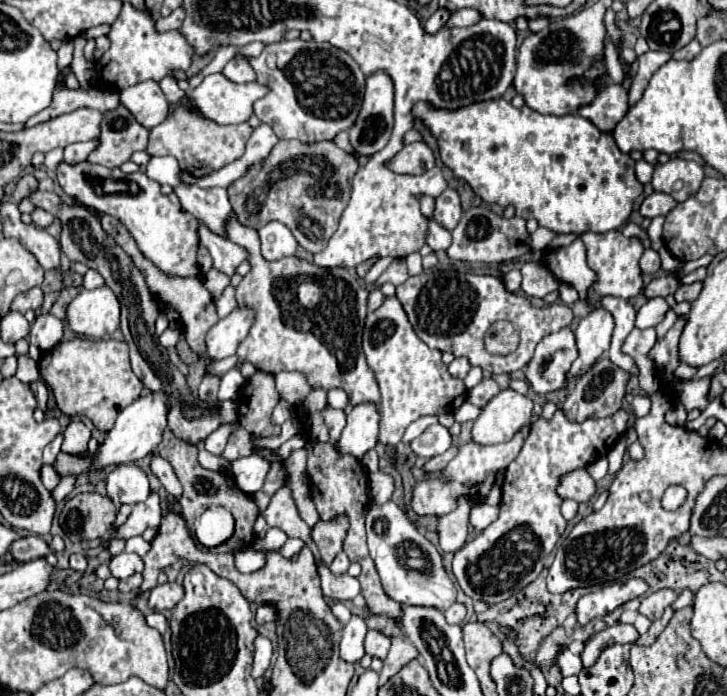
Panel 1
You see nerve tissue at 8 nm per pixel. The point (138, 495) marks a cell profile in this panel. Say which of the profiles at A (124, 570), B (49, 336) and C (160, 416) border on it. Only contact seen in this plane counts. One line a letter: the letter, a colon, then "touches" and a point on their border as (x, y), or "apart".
A: apart
B: apart
C: touches (124, 463)

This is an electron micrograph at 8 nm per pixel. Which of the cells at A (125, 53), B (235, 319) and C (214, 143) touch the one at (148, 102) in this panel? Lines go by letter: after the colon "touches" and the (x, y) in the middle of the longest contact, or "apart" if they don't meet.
A: touches (139, 83)
B: apart
C: touches (162, 122)

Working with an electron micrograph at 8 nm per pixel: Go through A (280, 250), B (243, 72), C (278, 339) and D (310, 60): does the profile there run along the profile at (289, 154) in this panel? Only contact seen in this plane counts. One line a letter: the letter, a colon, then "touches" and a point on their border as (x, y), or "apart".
A: touches (286, 227)
B: apart
C: touches (243, 224)
D: touches (305, 141)

